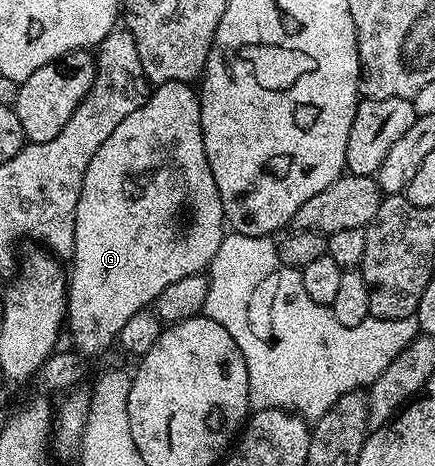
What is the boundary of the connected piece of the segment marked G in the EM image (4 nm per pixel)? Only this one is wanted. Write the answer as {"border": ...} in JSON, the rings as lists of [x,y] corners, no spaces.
{"border":[[[160,83],[148,95],[141,109],[133,109],[109,137],[105,137],[105,145],[93,153],[93,161],[89,161],[89,169],[85,169],[85,181],[81,185],[81,197],[77,201],[75,214],[75,264],[69,267],[69,286],[67,289],[66,322],[71,327],[71,335],[75,338],[74,350],[84,357],[95,355],[107,347],[107,342],[114,340],[119,330],[133,317],[133,313],[150,308],[156,297],[173,281],[180,277],[189,277],[206,272],[210,268],[213,257],[221,245],[225,234],[225,220],[221,197],[217,193],[217,181],[213,181],[213,173],[209,169],[209,161],[205,157],[205,141],[201,129],[201,109],[196,88],[191,83]]]}

